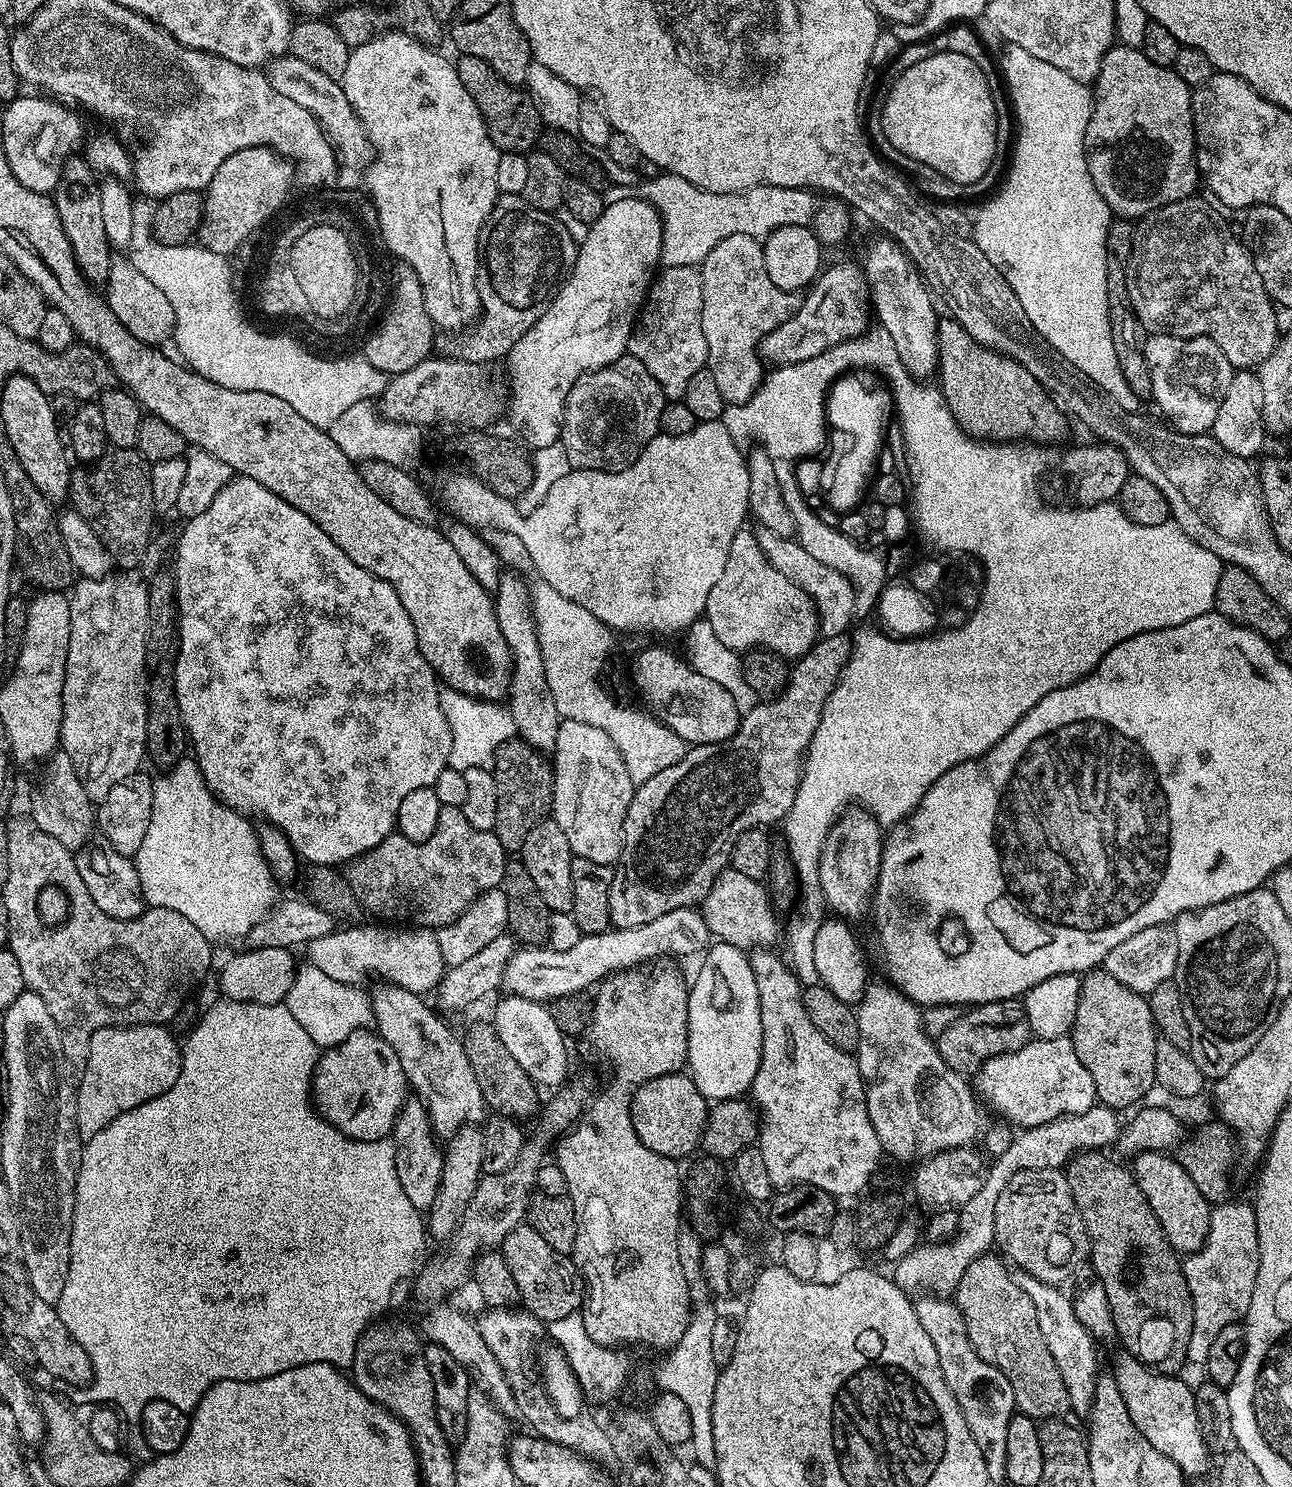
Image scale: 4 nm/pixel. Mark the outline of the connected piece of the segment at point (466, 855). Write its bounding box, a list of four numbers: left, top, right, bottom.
[346,805,506,930]

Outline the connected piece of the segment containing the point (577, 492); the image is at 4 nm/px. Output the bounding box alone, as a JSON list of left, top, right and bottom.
[510,420,750,632]

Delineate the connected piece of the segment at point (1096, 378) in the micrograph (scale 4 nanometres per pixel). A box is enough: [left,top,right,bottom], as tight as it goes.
[974,43,1138,410]

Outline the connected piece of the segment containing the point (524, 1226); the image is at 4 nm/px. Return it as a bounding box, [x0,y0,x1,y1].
[498,1222,586,1325]

